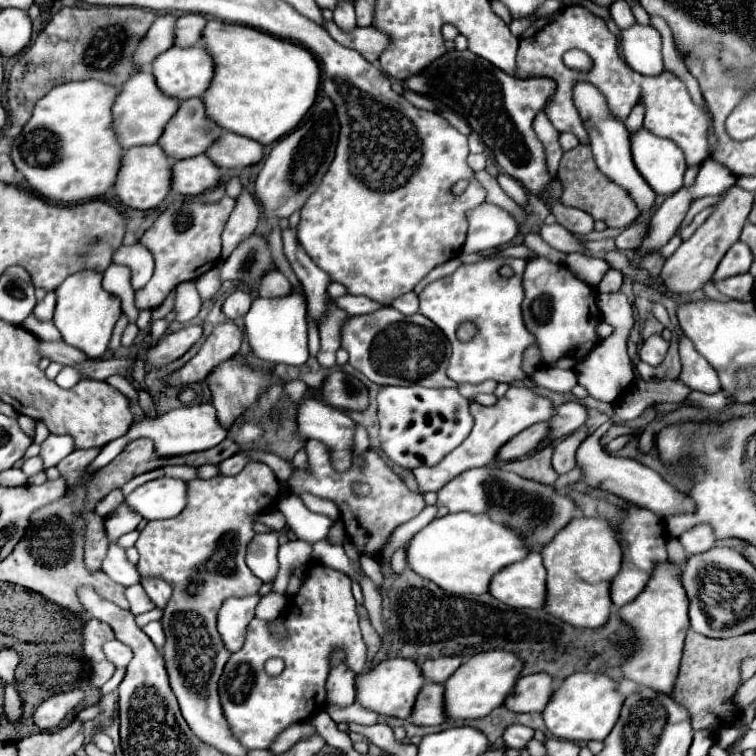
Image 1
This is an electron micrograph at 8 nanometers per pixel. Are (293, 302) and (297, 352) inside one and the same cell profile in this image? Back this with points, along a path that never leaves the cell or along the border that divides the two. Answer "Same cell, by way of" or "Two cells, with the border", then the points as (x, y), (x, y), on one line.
Same cell, by way of (288, 346)

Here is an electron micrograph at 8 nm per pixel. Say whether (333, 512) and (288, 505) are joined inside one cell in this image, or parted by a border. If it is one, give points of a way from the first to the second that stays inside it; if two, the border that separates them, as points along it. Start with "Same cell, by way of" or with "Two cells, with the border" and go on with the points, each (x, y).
Two cells, with the border (299, 496), (301, 501), (313, 513), (326, 515), (333, 522)

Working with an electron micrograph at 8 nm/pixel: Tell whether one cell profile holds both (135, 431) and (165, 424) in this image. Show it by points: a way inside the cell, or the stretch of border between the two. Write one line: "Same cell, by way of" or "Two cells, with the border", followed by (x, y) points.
Same cell, by way of (150, 430)

